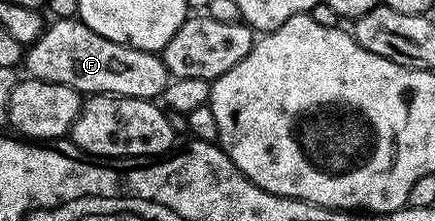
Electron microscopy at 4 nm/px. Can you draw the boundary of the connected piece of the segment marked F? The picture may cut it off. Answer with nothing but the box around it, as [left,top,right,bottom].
[23,18,171,101]

